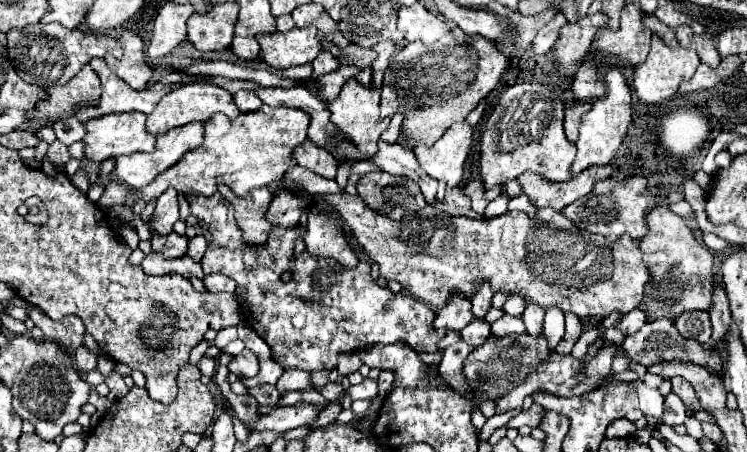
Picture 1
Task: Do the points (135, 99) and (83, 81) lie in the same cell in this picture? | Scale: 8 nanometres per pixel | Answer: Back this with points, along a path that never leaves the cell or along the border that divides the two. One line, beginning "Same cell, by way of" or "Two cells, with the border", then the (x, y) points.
Two cells, with the border (89, 65), (92, 67), (92, 70), (96, 72), (98, 78), (100, 78), (101, 85), (103, 88), (100, 101), (96, 105)

